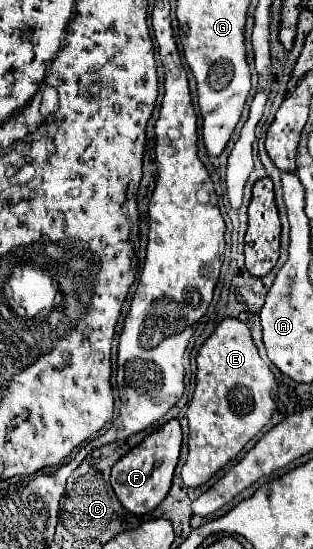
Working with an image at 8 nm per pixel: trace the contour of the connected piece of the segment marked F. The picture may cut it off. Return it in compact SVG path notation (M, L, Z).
M170 419L166 425L162 425L158 431L150 433L142 443L138 443L134 449L130 449L114 467L112 467L112 487L118 495L120 503L136 515L152 513L162 499L168 495L174 469L180 457L180 445L182 445L182 431L180 423L176 419Z

